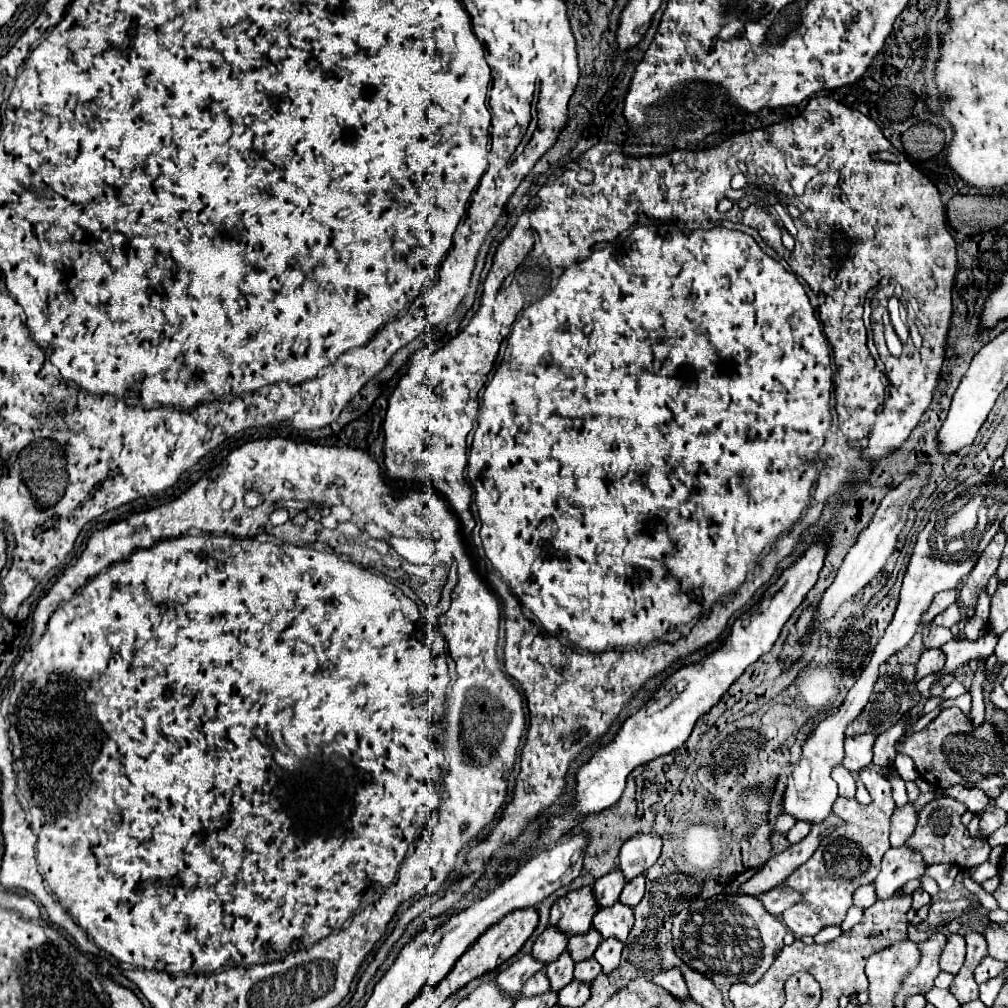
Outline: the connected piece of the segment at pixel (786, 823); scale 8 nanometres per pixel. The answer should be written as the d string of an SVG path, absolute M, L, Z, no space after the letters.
M781 814L775 822L774 831L787 833L796 823L796 820L788 814Z

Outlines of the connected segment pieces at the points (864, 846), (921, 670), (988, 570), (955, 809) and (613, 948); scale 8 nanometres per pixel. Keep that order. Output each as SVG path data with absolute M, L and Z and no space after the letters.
M877 768L861 770L859 778L863 778L873 802L863 806L855 798L838 797L833 812L843 818L845 826L839 826L825 836L815 854L787 878L787 884L803 894L803 900L783 914L783 922L795 936L815 936L825 926L841 926L847 910L853 906L853 892L875 880L881 858L889 850L889 824L895 810L891 784Z
M927 648L923 650L921 658L919 658L919 664L917 664L917 674L915 674L915 680L907 686L907 692L917 692L917 682L921 678L925 678L927 674L933 674L933 672L939 672L944 667L945 654L941 652L939 648Z
M999 530L999 532L993 536L991 544L989 544L989 546L985 548L985 552L981 554L981 558L977 560L973 572L967 576L965 586L963 586L963 590L961 590L959 598L957 598L963 606L975 606L979 592L985 590L985 586L987 586L991 574L995 574L997 564L999 564L1001 554L1003 554L1005 538L1007 538L1007 534L1005 534L1003 530Z
M947 796L933 798L931 802L927 802L923 806L921 812L917 812L915 832L909 836L909 840L905 844L909 848L915 848L915 852L921 852L927 866L945 862L945 864L957 864L957 866L961 864L965 868L971 868L981 862L987 862L991 846L987 842L979 842L979 840L971 838L967 826L961 824L961 816L965 812L967 812L967 808L953 798L947 798Z
M607 938L607 940L601 940L601 944L597 946L593 958L601 964L603 972L609 974L609 972L613 972L613 970L619 966L621 950L623 950L623 944L621 944L619 940L615 940L615 938Z

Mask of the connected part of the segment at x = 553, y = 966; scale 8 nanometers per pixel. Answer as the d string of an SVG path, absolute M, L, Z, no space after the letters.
M563 952L555 962L547 964L545 974L549 976L553 992L559 992L561 988L565 988L573 980L573 960L569 952Z

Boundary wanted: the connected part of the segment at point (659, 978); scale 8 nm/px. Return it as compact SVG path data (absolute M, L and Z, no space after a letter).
M671 968L667 972L655 974L653 982L665 990L669 990L669 994L673 994L675 998L679 998L681 1002L689 1000L689 992L687 992L687 984L683 980L683 974L679 968Z

